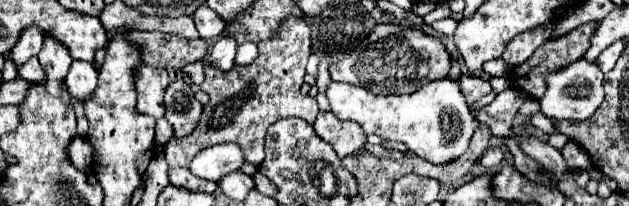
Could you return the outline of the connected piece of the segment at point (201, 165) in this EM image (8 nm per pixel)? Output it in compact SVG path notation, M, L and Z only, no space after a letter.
M222 143L222 145L206 147L204 151L200 151L192 159L188 169L198 179L218 181L224 175L238 171L242 167L242 163L244 163L244 155L242 155L240 147L234 143Z

